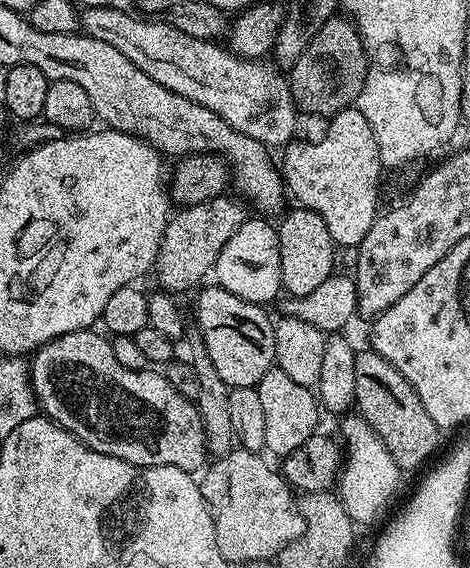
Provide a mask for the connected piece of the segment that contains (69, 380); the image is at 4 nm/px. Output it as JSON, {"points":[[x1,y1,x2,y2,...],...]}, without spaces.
{"points":[[69,332,43,344,33,353,29,361,30,385,34,388,37,407,55,424,100,454,120,458,141,468,176,466,185,472,197,473,208,460,197,403,176,394,161,371,128,370,128,366,120,366,116,354,112,354,110,340,99,332]]}

